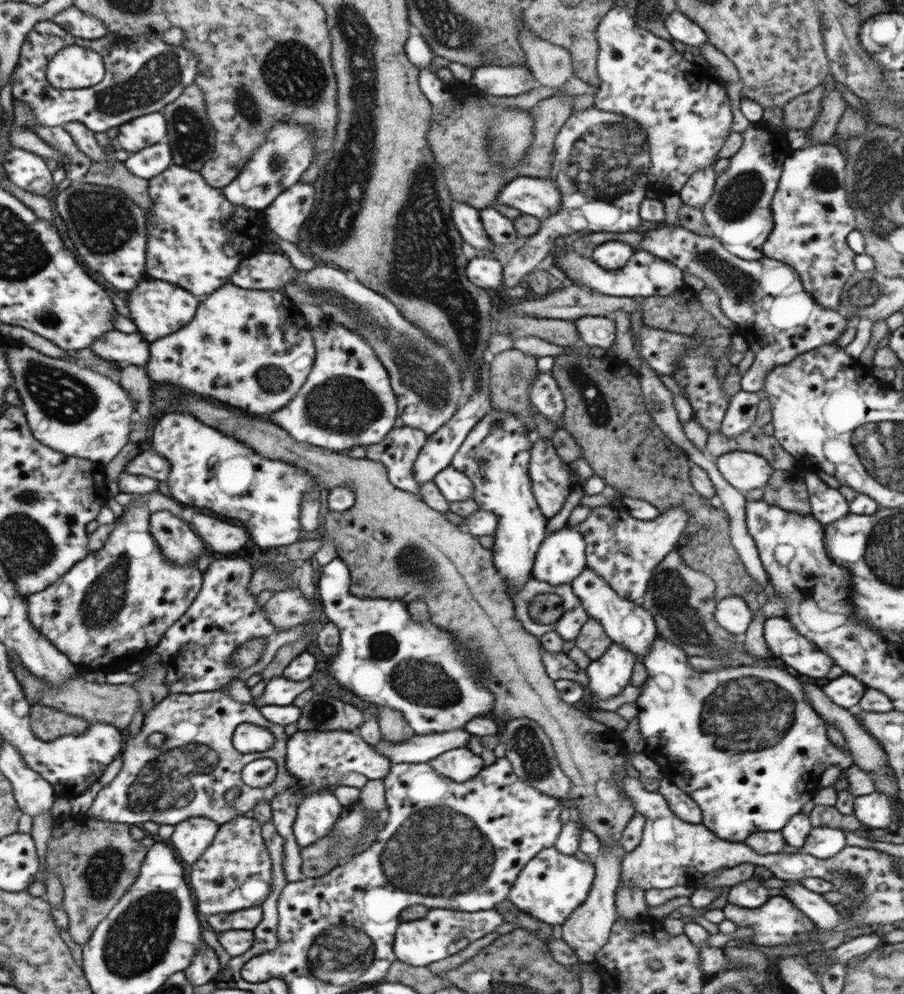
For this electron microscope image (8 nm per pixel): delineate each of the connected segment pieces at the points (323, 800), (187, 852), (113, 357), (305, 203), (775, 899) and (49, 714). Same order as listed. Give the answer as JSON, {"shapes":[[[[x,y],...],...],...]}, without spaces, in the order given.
{"shapes":[[[[314,792],[306,796],[299,803],[293,822],[293,835],[299,846],[305,847],[326,837],[343,807],[334,793]]],[[[195,817],[185,820],[175,825],[174,832],[170,835],[170,842],[174,848],[180,853],[180,858],[192,864],[198,860],[207,848],[211,846],[215,840],[216,834],[219,832],[220,825],[212,819],[206,817]]],[[[111,330],[101,336],[91,349],[104,360],[128,362],[146,367],[151,357],[149,342],[139,332],[126,334]]],[[[306,182],[294,184],[263,211],[267,227],[281,239],[296,245],[300,238],[300,226],[310,216],[312,204],[314,186]]],[[[773,896],[758,908],[744,908],[731,902],[723,907],[723,913],[728,920],[736,923],[737,929],[751,928],[753,936],[744,939],[750,944],[760,946],[776,946],[778,944],[790,944],[790,942],[804,942],[810,940],[810,931],[816,929],[815,922],[806,916],[800,908],[796,908],[785,896]]],[[[30,704],[31,730],[40,740],[51,741],[60,735],[84,734],[91,723],[78,716],[61,713],[52,706]]]]}

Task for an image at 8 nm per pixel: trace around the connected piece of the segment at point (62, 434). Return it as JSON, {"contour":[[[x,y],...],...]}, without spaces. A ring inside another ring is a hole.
{"contour":[[[8,339],[5,351],[13,376],[14,388],[22,401],[21,408],[27,413],[27,423],[40,441],[50,449],[64,455],[95,460],[104,464],[108,464],[122,452],[122,448],[128,444],[132,424],[130,416],[134,414],[134,408],[126,392],[120,388],[120,383],[112,382],[112,378],[106,378],[99,372],[82,368],[63,358],[46,356],[14,339]]]}

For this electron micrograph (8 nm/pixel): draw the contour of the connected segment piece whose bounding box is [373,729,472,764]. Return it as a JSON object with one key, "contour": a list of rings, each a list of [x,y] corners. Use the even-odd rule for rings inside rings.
{"contour":[[[463,729],[426,735],[412,735],[406,741],[391,743],[382,740],[373,748],[393,764],[429,763],[439,754],[452,749],[468,747],[472,735]]]}

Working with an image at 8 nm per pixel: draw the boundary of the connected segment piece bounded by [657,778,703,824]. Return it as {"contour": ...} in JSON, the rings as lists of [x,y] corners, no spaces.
{"contour":[[[662,778],[657,792],[664,797],[670,810],[678,818],[692,824],[700,824],[702,822],[703,816],[700,807],[686,792],[671,784],[669,779]]]}

